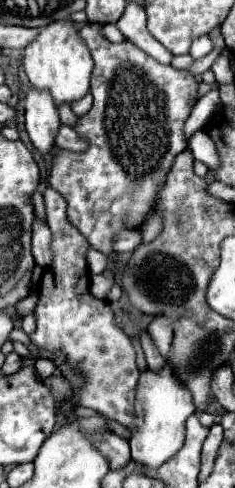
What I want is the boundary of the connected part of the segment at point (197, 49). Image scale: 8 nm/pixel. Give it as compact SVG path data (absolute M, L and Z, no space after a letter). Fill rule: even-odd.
M202 36L202 38L198 38L196 42L192 42L192 48L190 48L188 54L192 56L192 60L198 60L198 58L206 56L210 50L212 50L212 40L210 40L210 36Z

